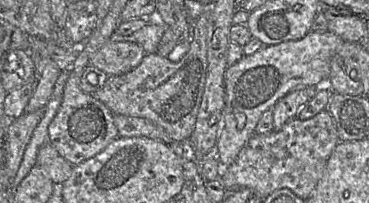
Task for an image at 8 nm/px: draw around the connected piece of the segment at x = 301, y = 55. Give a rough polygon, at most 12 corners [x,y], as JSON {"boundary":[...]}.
{"boundary":[[329,30],[269,45],[226,69],[215,150],[235,161],[266,110],[327,84]]}

